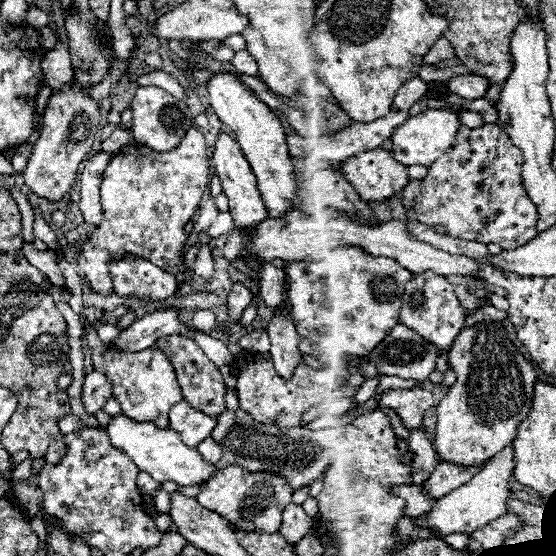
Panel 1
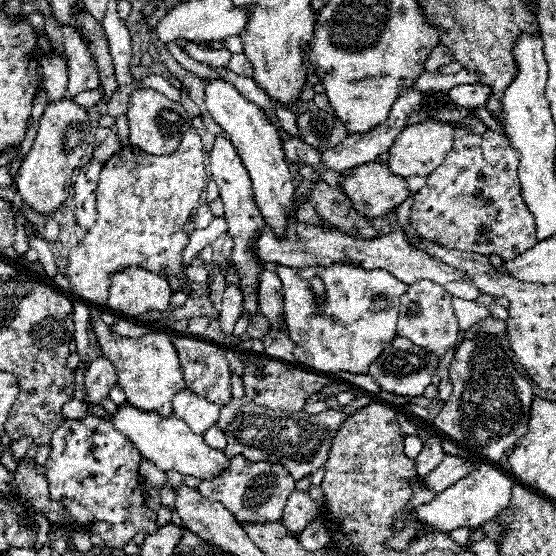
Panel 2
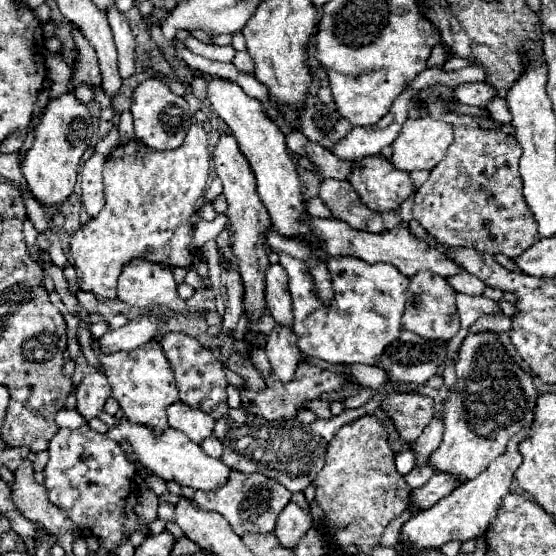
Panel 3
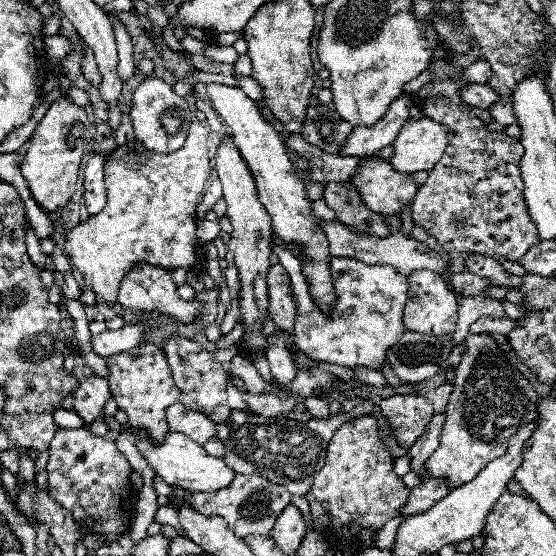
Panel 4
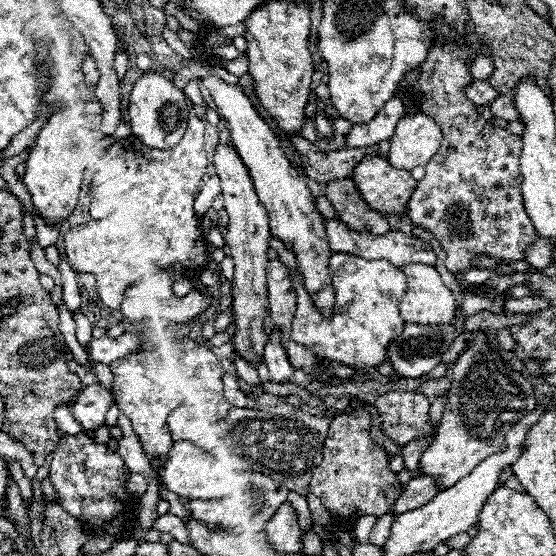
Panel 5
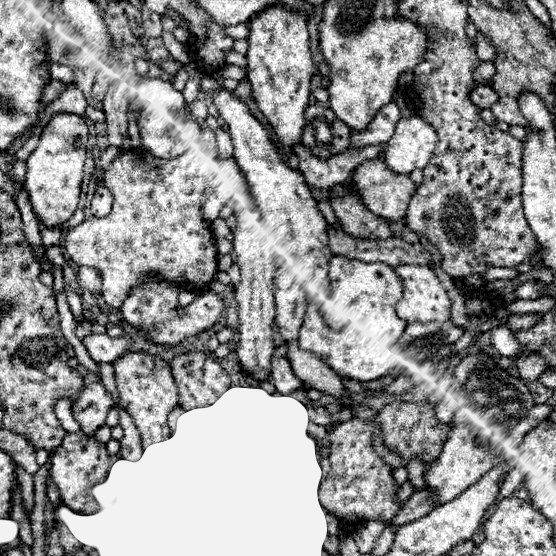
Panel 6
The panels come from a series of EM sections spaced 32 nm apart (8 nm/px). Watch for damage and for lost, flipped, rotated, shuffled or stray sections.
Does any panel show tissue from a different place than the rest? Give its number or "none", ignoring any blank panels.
none

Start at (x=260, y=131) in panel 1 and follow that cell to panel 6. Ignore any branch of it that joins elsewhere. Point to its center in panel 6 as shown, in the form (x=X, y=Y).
(x=292, y=218)

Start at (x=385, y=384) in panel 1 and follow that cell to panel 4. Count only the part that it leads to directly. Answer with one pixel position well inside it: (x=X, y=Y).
(x=290, y=453)

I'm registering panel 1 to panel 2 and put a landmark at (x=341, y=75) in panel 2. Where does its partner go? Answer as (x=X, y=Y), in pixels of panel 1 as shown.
(x=343, y=66)

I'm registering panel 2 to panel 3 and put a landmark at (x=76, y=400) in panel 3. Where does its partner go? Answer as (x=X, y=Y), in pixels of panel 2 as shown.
(x=82, y=389)

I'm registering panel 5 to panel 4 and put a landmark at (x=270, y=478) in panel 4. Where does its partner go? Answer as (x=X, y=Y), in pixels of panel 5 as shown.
(x=267, y=473)

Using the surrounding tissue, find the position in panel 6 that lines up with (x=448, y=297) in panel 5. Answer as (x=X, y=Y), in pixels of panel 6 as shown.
(x=447, y=300)

